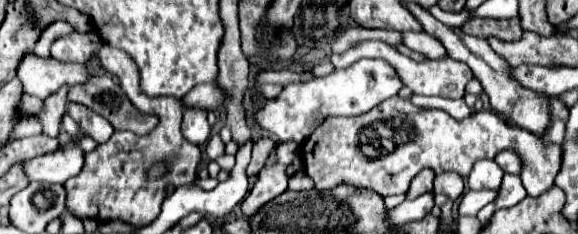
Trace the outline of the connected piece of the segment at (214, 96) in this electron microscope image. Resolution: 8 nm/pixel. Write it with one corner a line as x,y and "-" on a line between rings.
217,82
199,84
199,86
195,86
195,90
191,90
187,96
181,98
181,104
185,108
201,108
207,112
223,108
223,102
227,102
227,94
223,94
223,90
219,90

